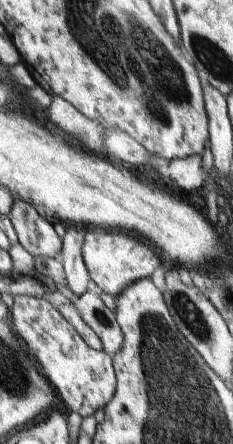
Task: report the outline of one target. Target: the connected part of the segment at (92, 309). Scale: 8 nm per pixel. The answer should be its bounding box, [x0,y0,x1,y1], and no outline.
[71,291,124,357]

